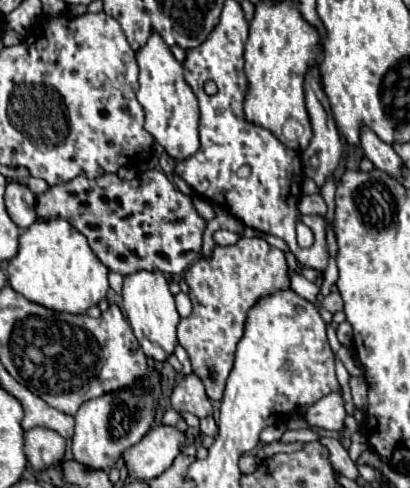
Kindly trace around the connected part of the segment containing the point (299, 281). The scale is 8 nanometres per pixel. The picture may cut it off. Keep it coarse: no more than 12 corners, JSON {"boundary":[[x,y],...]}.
{"boundary":[[289,269],[291,288],[319,310],[320,288]]}

